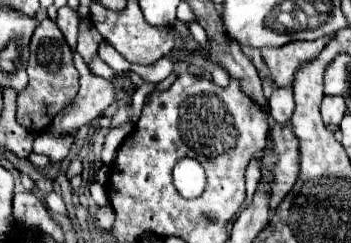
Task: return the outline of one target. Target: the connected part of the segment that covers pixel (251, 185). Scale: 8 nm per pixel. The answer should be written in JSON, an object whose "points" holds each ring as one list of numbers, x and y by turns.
{"points":[[259,151,254,154,254,157,250,160,245,173,245,184,246,184,246,199,245,205,250,205,253,200,254,193,257,189,257,183,261,178,260,172,260,161,263,157,263,151]]}

